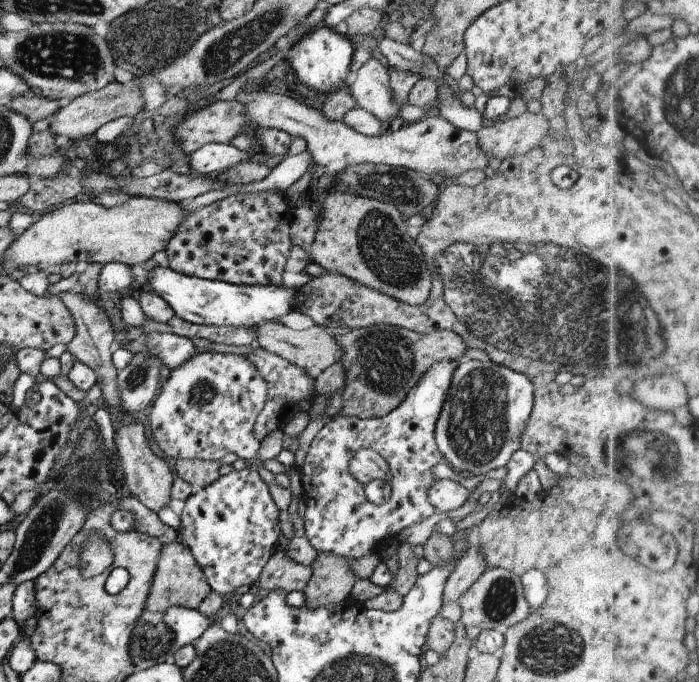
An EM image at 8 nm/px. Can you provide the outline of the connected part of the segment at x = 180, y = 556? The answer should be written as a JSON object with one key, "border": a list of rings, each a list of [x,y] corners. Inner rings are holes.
{"border":[[[180,540],[164,543],[157,561],[145,608],[152,612],[164,612],[174,605],[197,609],[208,596],[211,586],[188,546],[182,544]]]}

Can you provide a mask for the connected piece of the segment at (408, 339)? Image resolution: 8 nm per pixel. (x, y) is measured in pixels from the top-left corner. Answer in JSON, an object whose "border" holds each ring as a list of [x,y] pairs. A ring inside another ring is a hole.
{"border":[[[382,323],[351,329],[347,334],[334,338],[343,350],[338,362],[345,368],[346,377],[343,407],[338,415],[361,419],[383,417],[392,412],[432,365],[438,361],[463,360],[468,349],[464,339],[452,330],[438,329],[420,334]]]}

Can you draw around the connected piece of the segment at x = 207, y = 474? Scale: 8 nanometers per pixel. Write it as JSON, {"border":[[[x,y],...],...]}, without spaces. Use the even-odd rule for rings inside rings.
{"border":[[[198,459],[179,460],[175,464],[176,474],[191,484],[192,494],[216,482],[221,477],[218,473],[220,466],[219,461]]]}

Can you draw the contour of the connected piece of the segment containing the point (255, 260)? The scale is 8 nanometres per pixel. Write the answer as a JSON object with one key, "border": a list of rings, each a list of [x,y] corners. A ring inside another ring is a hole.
{"border":[[[259,191],[230,195],[192,211],[177,226],[165,246],[168,268],[180,274],[203,279],[226,281],[237,285],[280,285],[292,242],[290,225],[294,206],[280,192]]]}

